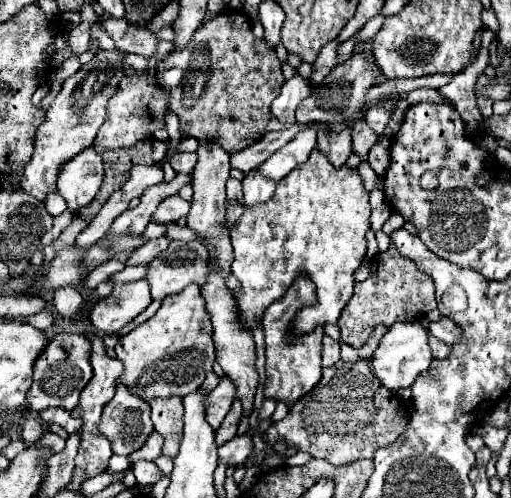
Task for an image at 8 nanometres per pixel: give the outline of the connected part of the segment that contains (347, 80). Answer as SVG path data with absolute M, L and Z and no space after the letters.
M358 52L354 54L350 60L346 60L344 64L340 64L338 68L334 68L326 80L316 88L316 92L308 98L304 98L298 104L296 110L296 122L298 124L310 124L310 122L336 122L338 118L348 118L352 116L352 112L356 112L356 108L362 108L366 102L366 92L368 88L374 84L376 80L376 72L378 68L372 64L372 60Z

